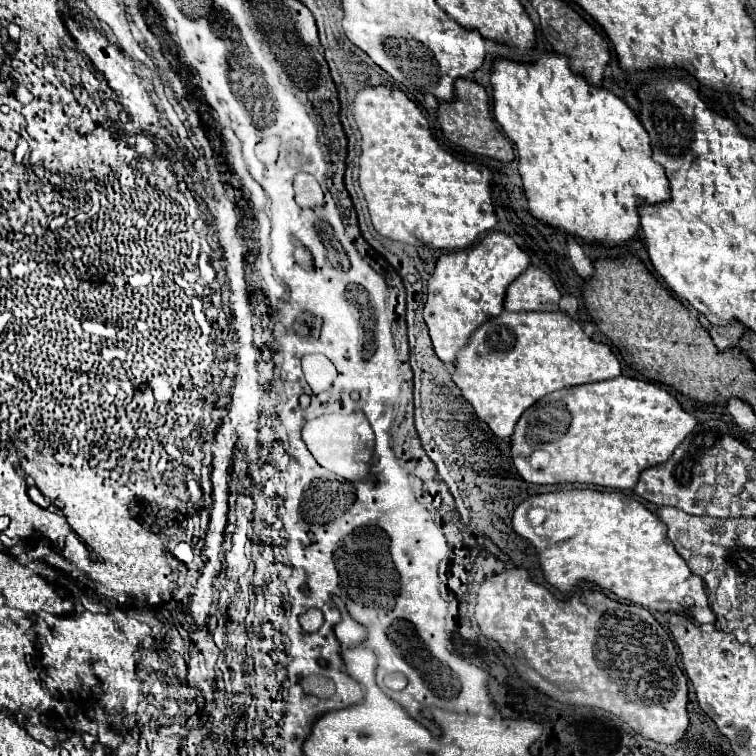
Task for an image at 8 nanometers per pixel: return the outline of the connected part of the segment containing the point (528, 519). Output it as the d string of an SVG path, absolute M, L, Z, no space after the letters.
M570 488L538 494L526 498L514 510L512 526L516 534L536 550L546 582L558 588L564 596L569 595L578 582L586 580L602 590L616 594L622 600L630 600L648 610L686 612L698 624L714 624L714 612L708 606L704 582L698 580L696 574L690 574L690 570L686 570L686 562L678 558L672 542L666 536L666 526L662 526L662 522L658 522L658 518L640 502L622 492Z

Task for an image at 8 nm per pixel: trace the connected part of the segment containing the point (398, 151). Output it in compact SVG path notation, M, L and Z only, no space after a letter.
M370 86L356 94L352 106L354 122L360 130L360 162L358 162L358 184L368 204L370 220L374 230L390 240L404 242L410 246L448 248L462 250L474 244L474 240L496 226L496 214L490 198L492 172L482 164L462 162L440 148L430 134L430 124L422 116L420 108L398 88Z

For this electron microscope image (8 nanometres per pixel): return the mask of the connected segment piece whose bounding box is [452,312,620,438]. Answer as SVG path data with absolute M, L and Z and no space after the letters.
M502 312L498 318L486 320L472 332L466 346L456 354L456 370L452 382L460 388L462 396L472 404L476 416L490 426L498 438L508 438L514 424L530 404L542 396L568 386L580 386L598 380L610 380L620 376L620 362L612 354L610 346L592 342L580 324L564 312Z

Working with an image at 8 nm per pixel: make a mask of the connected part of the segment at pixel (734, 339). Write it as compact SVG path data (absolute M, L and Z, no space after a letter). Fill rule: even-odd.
M732 322L730 326L712 326L710 336L714 340L716 346L720 346L720 350L730 350L732 346L738 346L738 340L744 334L744 326L740 322Z

